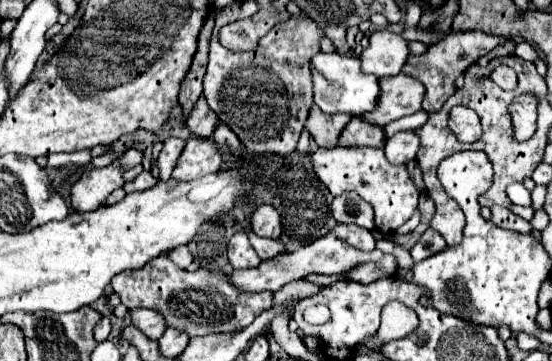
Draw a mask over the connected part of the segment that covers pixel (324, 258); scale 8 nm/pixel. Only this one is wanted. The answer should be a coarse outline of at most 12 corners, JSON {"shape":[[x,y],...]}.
{"shape":[[328,233],[294,253],[232,271],[246,293],[276,293],[308,273],[346,273],[378,261]]}

